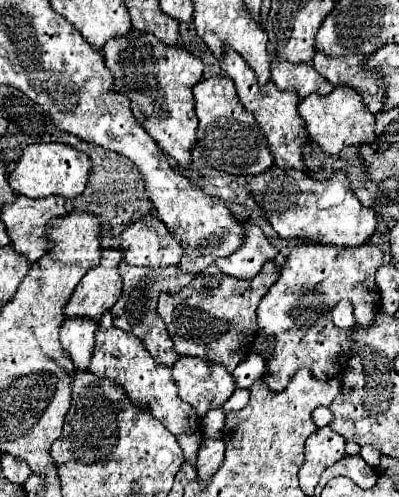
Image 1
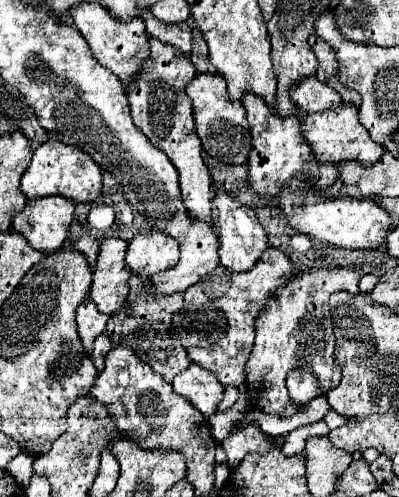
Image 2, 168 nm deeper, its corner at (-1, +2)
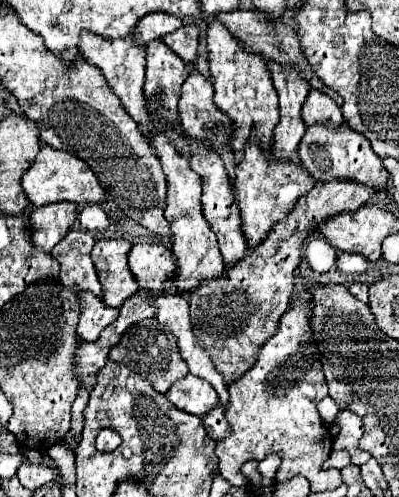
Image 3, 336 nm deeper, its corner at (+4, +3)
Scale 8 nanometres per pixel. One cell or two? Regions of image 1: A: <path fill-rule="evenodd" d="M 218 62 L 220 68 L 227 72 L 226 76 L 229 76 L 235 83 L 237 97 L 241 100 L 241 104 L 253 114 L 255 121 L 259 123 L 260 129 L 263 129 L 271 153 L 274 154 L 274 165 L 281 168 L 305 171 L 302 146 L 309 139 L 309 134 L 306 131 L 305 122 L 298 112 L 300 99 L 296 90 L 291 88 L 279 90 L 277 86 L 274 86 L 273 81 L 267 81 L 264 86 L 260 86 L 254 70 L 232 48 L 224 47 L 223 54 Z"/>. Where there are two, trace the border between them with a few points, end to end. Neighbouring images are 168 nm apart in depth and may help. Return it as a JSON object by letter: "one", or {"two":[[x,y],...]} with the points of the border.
{"A":"one"}

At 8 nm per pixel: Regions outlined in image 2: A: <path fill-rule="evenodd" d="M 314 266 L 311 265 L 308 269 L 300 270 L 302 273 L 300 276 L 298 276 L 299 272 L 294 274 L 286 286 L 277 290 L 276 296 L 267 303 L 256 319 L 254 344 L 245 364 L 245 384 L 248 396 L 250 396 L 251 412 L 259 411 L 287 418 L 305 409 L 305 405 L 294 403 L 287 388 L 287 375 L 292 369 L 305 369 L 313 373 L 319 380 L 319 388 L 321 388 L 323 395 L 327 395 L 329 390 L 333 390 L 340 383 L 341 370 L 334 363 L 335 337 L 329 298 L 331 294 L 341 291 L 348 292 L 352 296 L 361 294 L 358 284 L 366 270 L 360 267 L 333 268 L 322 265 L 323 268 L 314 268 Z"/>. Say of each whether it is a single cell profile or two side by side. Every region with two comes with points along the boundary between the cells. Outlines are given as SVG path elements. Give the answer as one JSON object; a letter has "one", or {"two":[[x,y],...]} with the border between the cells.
{"A":"one"}

